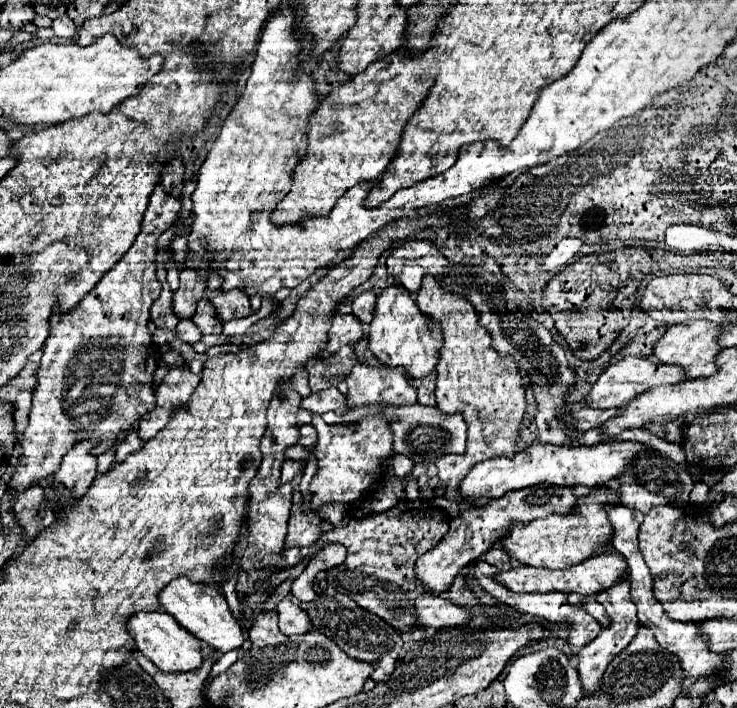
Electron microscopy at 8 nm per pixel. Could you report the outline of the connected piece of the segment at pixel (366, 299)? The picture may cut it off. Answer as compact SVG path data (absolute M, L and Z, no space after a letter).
M363 292L363 294L359 294L359 296L353 300L353 314L355 314L361 322L369 324L369 322L373 320L375 300L377 300L377 296L375 296L373 292Z

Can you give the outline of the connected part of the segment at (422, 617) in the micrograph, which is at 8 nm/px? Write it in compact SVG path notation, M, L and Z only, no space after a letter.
M421 594L415 600L415 612L421 626L433 626L433 628L463 626L469 624L471 620L471 614L463 606L433 594Z

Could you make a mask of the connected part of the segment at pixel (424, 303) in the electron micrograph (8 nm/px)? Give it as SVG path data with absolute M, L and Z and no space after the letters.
M427 274L423 278L421 290L417 292L417 306L421 312L427 314L427 318L431 318L435 324L441 326L441 334L445 340L445 348L441 350L441 362L437 364L437 390L435 390L437 408L445 416L459 412L463 416L463 420L467 420L467 450L465 450L465 454L445 455L435 460L435 466L439 468L439 486L445 488L443 496L447 500L463 504L463 500L459 500L459 490L457 490L459 480L463 480L463 476L467 476L467 472L477 462L483 462L483 460L489 460L495 456L515 456L515 446L517 446L521 430L523 430L525 386L523 386L523 378L521 378L513 358L511 356L501 358L491 348L491 336L487 334L485 328L479 326L477 312L463 296L443 292L443 288L437 284L437 280Z

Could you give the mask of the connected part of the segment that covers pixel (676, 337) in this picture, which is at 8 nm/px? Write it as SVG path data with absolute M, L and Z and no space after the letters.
M691 320L685 324L677 324L677 326L667 328L667 332L655 344L653 354L665 364L683 366L687 378L711 376L715 372L715 356L721 352L721 346L717 342L719 332L721 332L721 326L707 320Z

